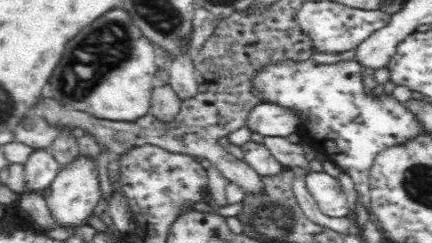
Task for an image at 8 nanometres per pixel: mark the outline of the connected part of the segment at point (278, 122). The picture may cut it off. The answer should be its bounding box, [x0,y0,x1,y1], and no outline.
[248,103,298,137]

